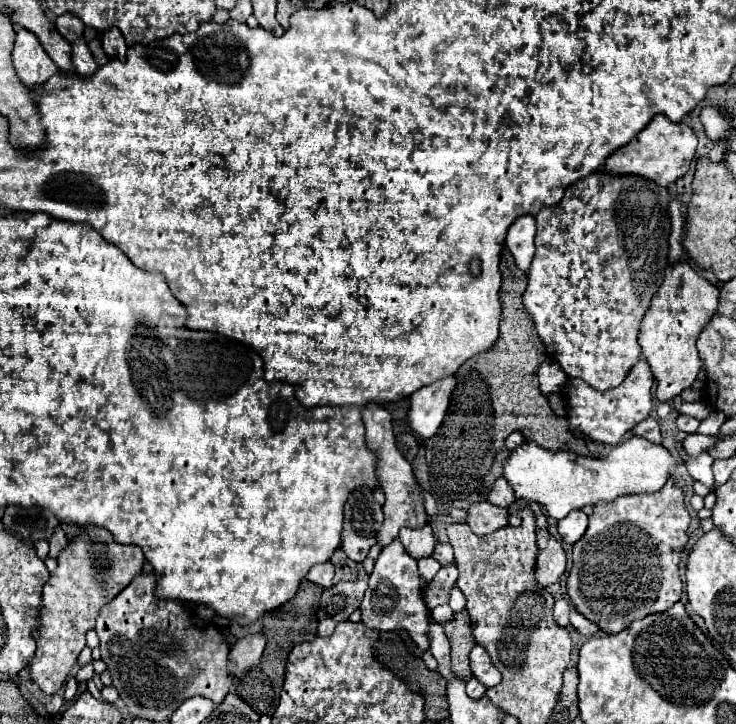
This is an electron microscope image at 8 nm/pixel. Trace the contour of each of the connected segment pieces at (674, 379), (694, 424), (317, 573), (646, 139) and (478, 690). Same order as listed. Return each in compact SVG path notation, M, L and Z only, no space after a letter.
M678 262L666 268L664 282L652 298L650 314L646 314L638 338L642 354L656 378L656 398L660 402L676 398L682 390L696 382L702 370L696 340L718 310L718 296L720 290L704 280L688 262Z
M680 414L676 424L678 424L678 428L680 428L682 432L686 432L686 434L694 434L696 428L698 428L698 420L692 418L692 416L686 416L686 414Z
M330 562L318 564L306 574L306 580L314 582L314 584L318 584L322 588L330 588L332 586L332 578L334 578L334 566Z
M656 116L648 122L648 126L636 134L634 140L618 148L614 154L610 154L604 162L604 170L608 174L636 174L648 180L654 180L660 186L668 186L682 178L692 162L692 156L696 152L696 134L690 126L684 122L670 122L666 116Z
M472 676L468 682L466 682L466 694L470 698L482 698L486 694L486 688Z

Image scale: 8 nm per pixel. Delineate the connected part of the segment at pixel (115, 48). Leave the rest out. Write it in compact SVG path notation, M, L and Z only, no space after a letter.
M110 28L102 34L102 48L104 52L108 54L108 58L116 58L116 60L126 60L126 42L124 42L124 36L118 28Z

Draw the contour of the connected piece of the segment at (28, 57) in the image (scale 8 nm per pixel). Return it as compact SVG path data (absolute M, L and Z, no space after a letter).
M24 28L16 32L12 58L16 72L28 90L36 90L38 86L44 86L54 74L58 74L58 66L44 52L38 38Z

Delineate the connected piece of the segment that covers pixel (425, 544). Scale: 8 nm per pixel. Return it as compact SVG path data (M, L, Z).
M426 526L422 530L400 530L400 540L402 540L406 552L416 560L432 556L434 546L436 546L436 538L434 538L430 526Z

